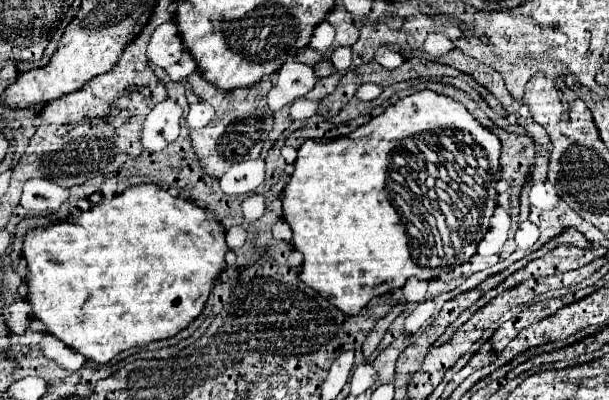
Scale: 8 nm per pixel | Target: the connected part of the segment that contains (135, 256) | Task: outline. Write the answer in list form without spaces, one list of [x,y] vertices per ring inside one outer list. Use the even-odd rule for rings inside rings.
[[[135,185],[81,213],[79,223],[63,221],[45,229],[31,229],[25,235],[23,257],[29,267],[27,301],[33,307],[33,317],[43,321],[47,333],[95,363],[109,363],[121,351],[175,337],[189,327],[203,311],[213,283],[227,267],[227,251],[225,231],[221,231],[217,221],[207,217],[205,209],[193,201],[169,195],[159,185]]]

